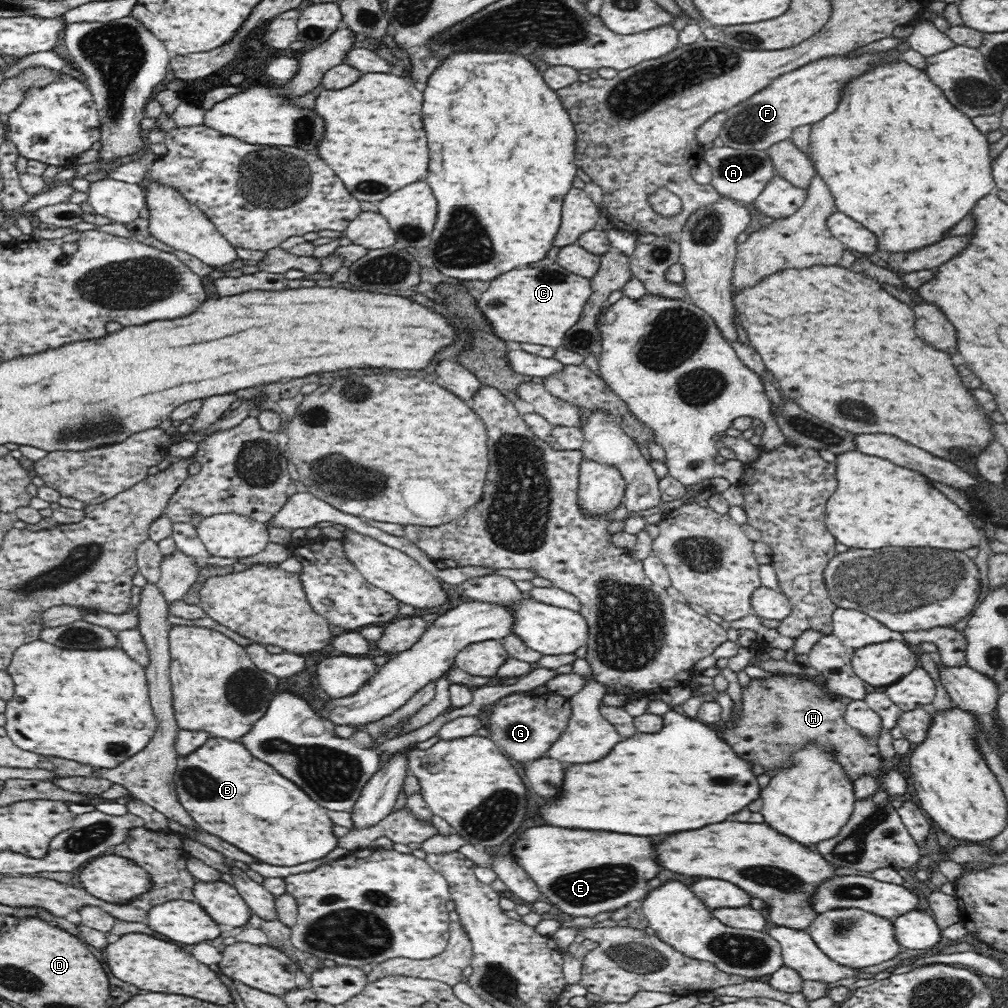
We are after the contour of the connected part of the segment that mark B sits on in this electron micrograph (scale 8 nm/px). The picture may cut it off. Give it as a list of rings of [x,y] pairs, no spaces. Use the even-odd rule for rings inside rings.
[[[210,737],[198,750],[189,755],[178,757],[177,767],[173,776],[175,789],[177,790],[177,800],[181,806],[190,814],[191,820],[195,825],[207,834],[212,834],[222,838],[223,842],[228,842],[232,846],[242,850],[243,853],[250,854],[251,857],[257,858],[257,862],[266,863],[272,866],[292,867],[304,864],[310,861],[323,858],[329,852],[332,852],[338,845],[338,838],[334,835],[334,822],[329,818],[328,810],[319,806],[314,800],[311,800],[302,790],[298,790],[298,786],[286,778],[282,778],[274,768],[270,768],[264,762],[258,762],[256,758],[250,756],[250,751],[242,746],[238,740],[231,741],[224,738]],[[283,824],[290,824],[288,830],[283,830]]]

